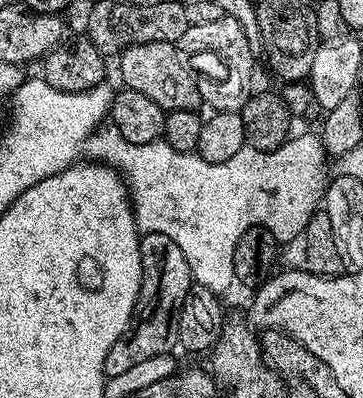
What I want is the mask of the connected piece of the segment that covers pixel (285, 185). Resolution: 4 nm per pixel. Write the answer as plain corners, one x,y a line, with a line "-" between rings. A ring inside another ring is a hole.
99,127
90,134
84,153
94,163
110,166
121,173
130,192
130,204
134,207
134,221
142,233
168,235
188,259
190,276
208,291
222,295
229,285
235,284
232,255
240,235
249,229
267,229
279,243
294,241
303,236
312,214
323,204
328,184
326,161
328,154
322,147
321,136
302,133
291,136
278,149
265,153
259,149
244,147
224,163
208,163
197,152
181,153
164,139
152,143
128,143
120,131
112,127

